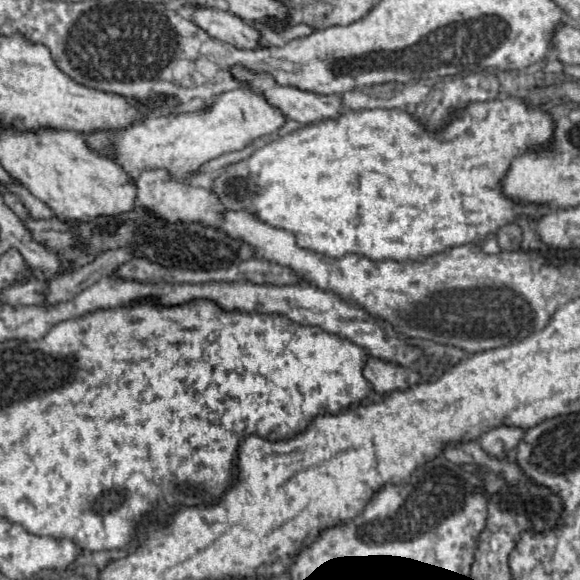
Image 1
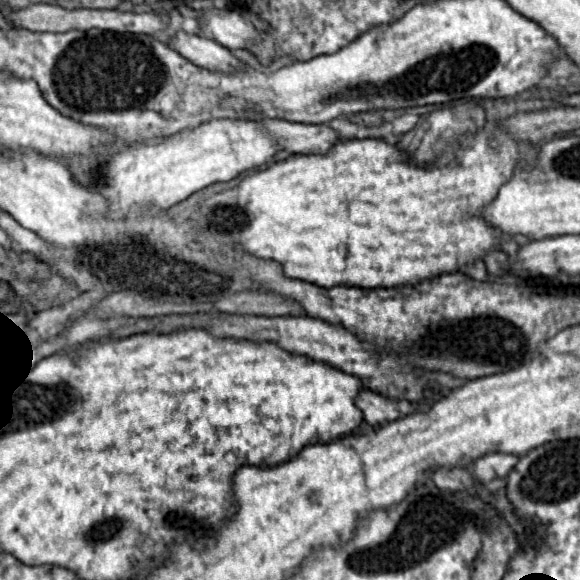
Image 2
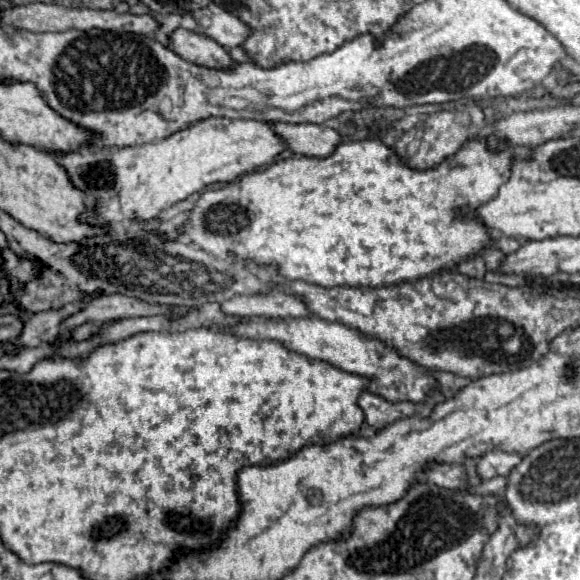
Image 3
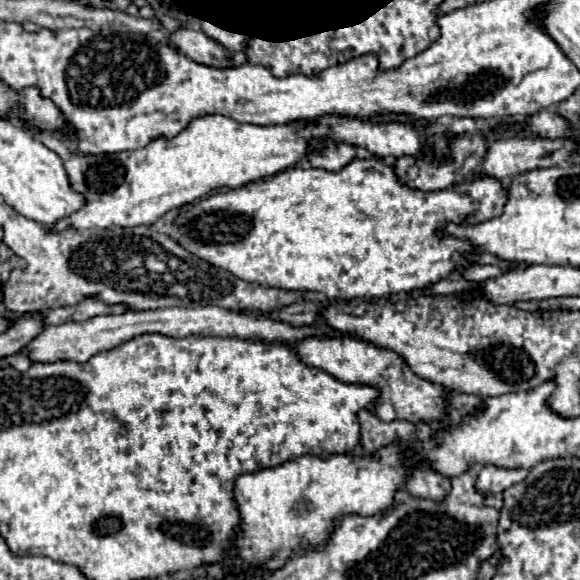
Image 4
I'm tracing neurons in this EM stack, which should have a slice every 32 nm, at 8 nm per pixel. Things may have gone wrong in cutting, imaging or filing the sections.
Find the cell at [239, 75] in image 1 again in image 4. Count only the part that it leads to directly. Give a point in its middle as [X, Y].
[337, 155]

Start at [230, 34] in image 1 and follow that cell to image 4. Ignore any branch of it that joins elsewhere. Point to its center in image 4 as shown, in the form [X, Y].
[194, 43]

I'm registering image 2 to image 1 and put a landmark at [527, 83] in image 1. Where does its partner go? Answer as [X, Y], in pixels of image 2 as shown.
[515, 111]

